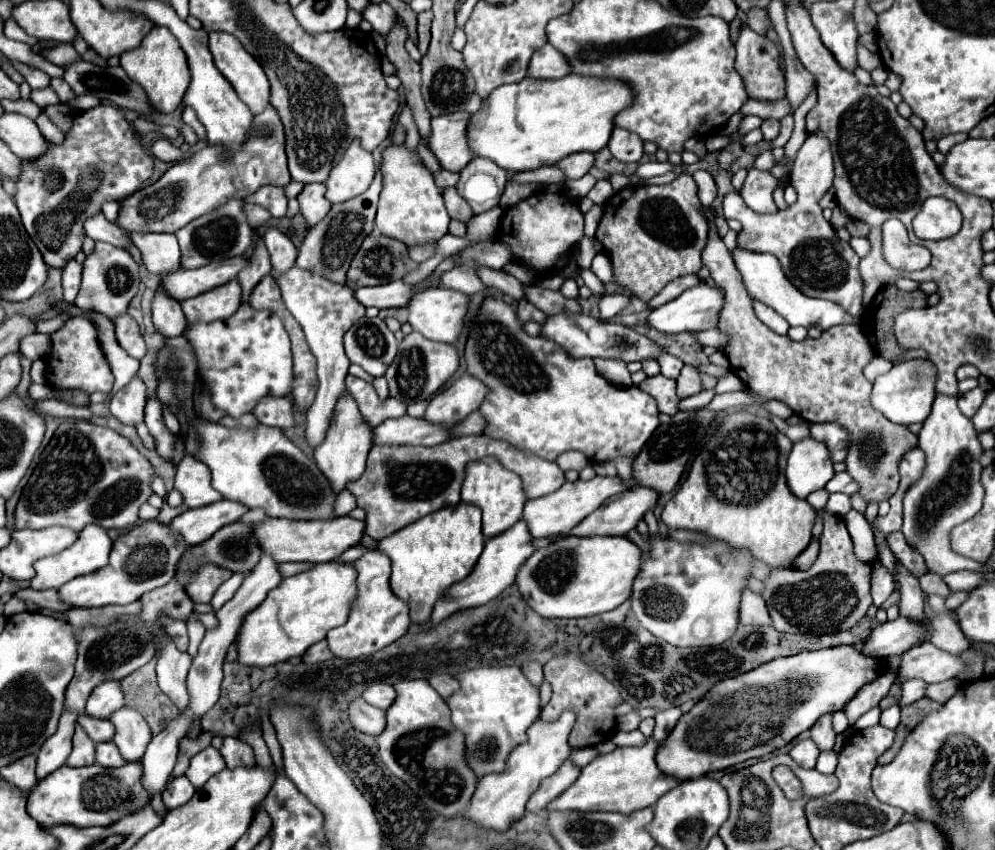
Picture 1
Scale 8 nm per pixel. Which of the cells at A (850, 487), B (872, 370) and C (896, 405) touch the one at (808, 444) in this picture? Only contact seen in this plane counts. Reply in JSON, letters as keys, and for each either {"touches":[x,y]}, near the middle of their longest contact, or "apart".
{"A":{"touches":[829,480]},"B":"apart","C":"apart"}

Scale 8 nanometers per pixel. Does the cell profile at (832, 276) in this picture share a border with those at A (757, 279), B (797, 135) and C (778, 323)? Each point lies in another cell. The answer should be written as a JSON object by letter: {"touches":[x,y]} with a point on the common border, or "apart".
{"A":{"touches":[794,284]},"B":{"touches":[795,157]},"C":"apart"}

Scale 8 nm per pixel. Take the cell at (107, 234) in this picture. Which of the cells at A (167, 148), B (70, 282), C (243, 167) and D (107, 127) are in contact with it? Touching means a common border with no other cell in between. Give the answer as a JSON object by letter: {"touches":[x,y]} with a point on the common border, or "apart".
{"A":"apart","B":"apart","C":{"touches":[122,229]},"D":{"touches":[86,220]}}

